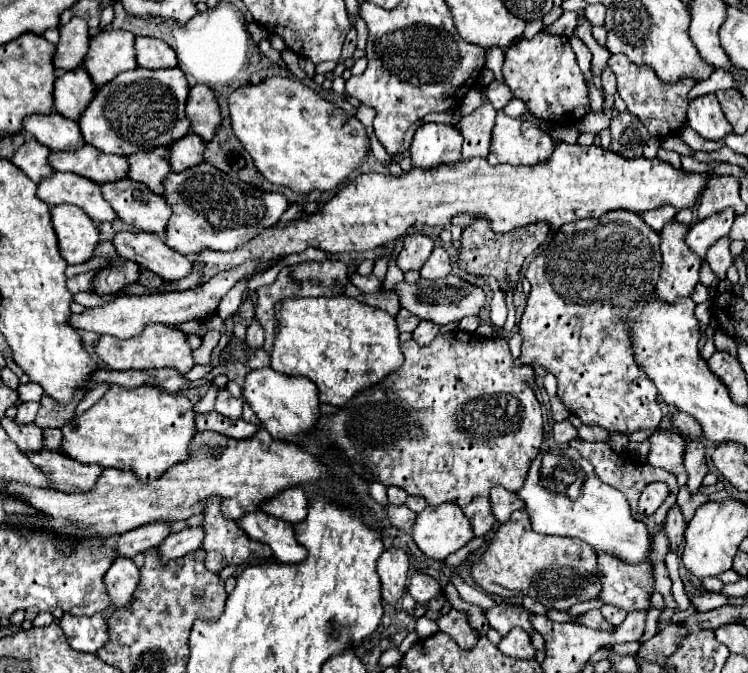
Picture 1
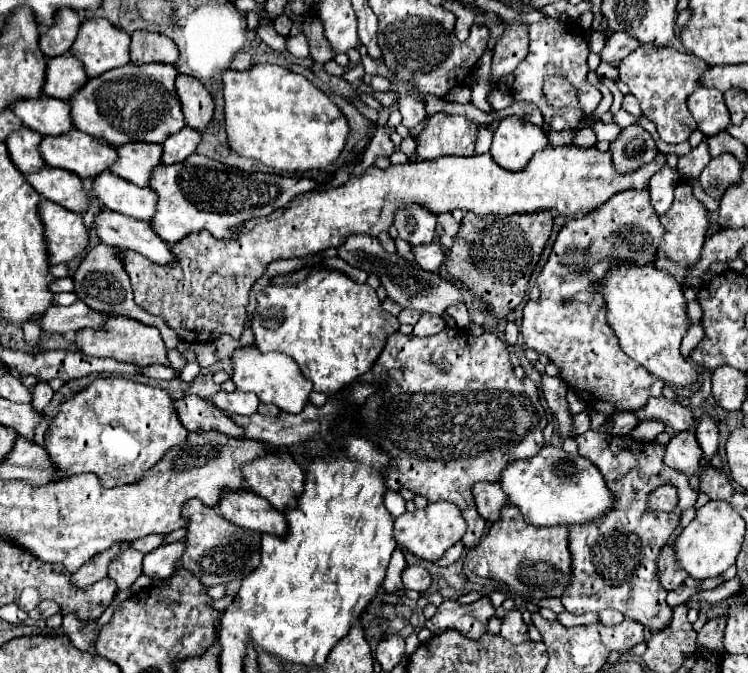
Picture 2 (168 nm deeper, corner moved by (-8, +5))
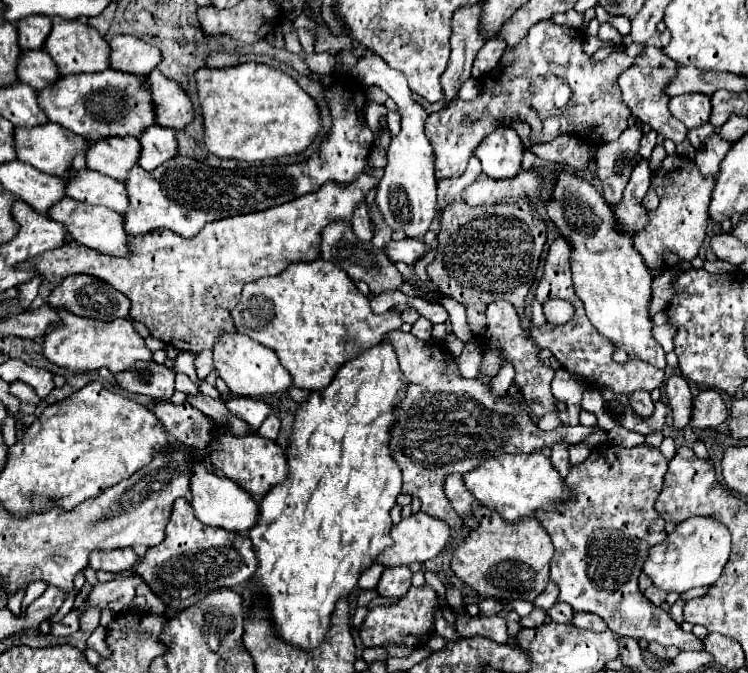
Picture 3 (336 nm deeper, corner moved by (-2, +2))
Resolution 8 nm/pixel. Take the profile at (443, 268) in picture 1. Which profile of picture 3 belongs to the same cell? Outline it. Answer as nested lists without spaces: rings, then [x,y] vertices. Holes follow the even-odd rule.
[[[404,238],[404,240],[390,240],[384,246],[384,252],[390,258],[390,262],[404,262],[412,266],[426,252],[426,248],[422,240]]]

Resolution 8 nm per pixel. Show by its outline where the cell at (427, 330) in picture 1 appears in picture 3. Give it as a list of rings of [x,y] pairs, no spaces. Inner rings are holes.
[[[418,318],[414,324],[412,324],[412,334],[418,338],[418,340],[428,340],[432,336],[432,322],[426,320],[426,318]]]

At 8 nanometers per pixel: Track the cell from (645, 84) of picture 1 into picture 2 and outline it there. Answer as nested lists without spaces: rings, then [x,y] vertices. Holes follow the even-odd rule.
[[[650,43],[640,45],[626,59],[620,61],[620,81],[630,87],[630,93],[640,101],[642,115],[648,117],[658,131],[658,137],[666,143],[682,143],[696,129],[696,121],[692,119],[686,99],[702,87],[702,77],[710,69],[696,55],[682,53],[674,47],[652,47]]]

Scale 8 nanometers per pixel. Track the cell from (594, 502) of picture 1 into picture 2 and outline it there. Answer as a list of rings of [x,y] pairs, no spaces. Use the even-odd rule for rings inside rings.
[[[546,445],[528,461],[508,465],[500,477],[500,485],[508,493],[510,503],[520,507],[524,521],[536,527],[590,523],[606,517],[616,503],[604,475],[592,461],[582,455],[570,455],[554,445]]]

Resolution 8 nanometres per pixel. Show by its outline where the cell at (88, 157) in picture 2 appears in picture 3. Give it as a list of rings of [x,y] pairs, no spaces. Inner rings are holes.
[[[48,122],[44,126],[32,126],[32,128],[26,128],[26,126],[18,126],[14,128],[14,146],[16,146],[16,158],[42,170],[44,174],[50,174],[50,176],[64,176],[66,170],[70,168],[74,156],[80,152],[80,150],[88,150],[86,146],[86,140],[82,136],[76,136],[74,132],[54,124],[54,122]]]

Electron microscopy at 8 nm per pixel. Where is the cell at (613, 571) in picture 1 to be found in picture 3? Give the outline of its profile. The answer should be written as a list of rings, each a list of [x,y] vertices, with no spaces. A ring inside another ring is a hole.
[[[646,444],[636,448],[622,446],[602,446],[590,452],[590,456],[578,464],[570,466],[570,474],[566,476],[566,494],[568,498],[560,504],[548,506],[546,510],[536,510],[534,518],[548,532],[554,544],[554,556],[550,560],[550,578],[560,588],[558,600],[568,602],[576,612],[592,612],[598,614],[606,626],[618,636],[644,638],[654,640],[662,646],[676,646],[680,650],[702,650],[704,642],[694,634],[684,632],[662,608],[648,602],[638,590],[638,576],[642,572],[642,562],[652,546],[666,540],[664,522],[658,518],[654,510],[654,502],[662,490],[664,474],[668,470],[666,458],[658,448],[650,448]]]

